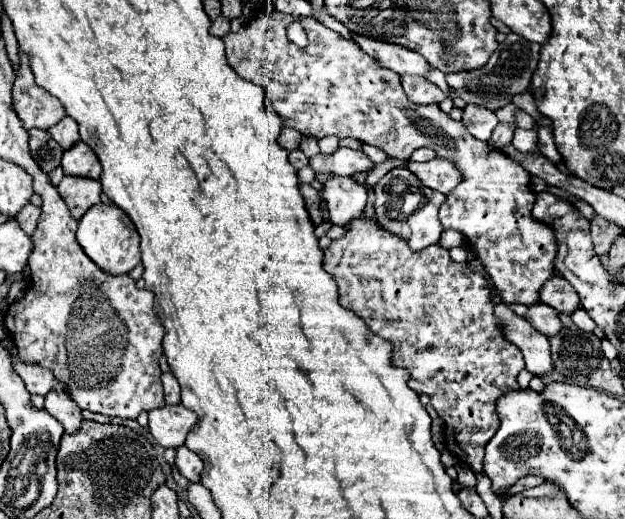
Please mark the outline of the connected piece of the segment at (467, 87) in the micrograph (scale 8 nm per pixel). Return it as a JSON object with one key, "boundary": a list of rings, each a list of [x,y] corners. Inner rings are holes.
{"boundary":[[[509,33],[505,43],[499,45],[499,49],[491,55],[491,59],[483,69],[447,75],[447,83],[451,87],[451,99],[463,97],[465,101],[483,101],[483,105],[491,111],[509,105],[515,95],[529,89],[531,75],[537,69],[537,61],[539,61],[539,49],[541,49],[539,43],[529,43],[517,33]]]}

